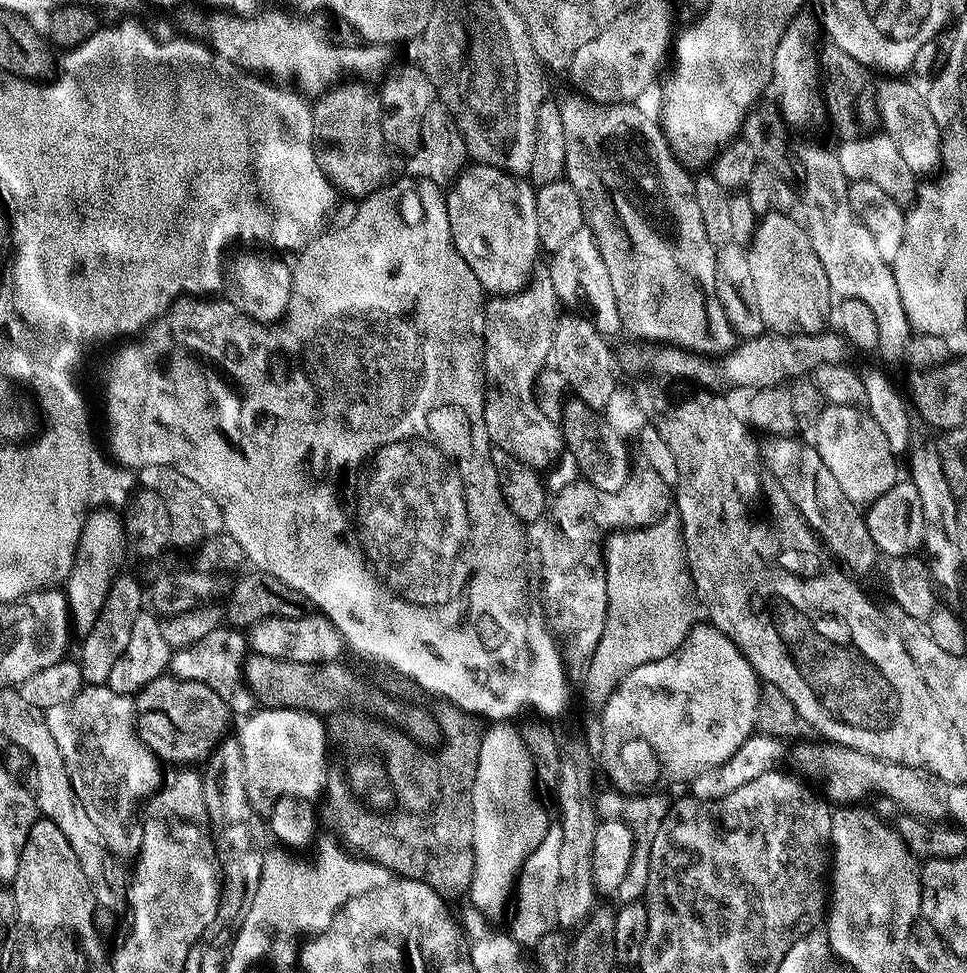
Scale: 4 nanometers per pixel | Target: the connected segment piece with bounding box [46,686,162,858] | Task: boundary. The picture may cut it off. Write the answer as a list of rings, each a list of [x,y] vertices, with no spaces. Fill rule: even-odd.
[[[84,686],[73,700],[67,700],[47,709],[46,721],[65,759],[74,794],[81,800],[91,821],[98,826],[105,846],[117,858],[139,857],[140,847],[144,841],[144,826],[140,813],[142,802],[161,791],[160,767],[162,764],[136,733],[136,706],[133,697],[118,694],[106,686]]]

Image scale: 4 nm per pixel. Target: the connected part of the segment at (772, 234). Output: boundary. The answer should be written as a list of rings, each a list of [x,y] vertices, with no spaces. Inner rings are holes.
[[[779,210],[769,212],[757,223],[747,253],[750,262],[750,278],[756,295],[756,309],[765,329],[776,334],[815,334],[825,331],[830,307],[828,279],[826,270],[822,270],[822,262],[818,262],[818,254],[814,254],[803,223],[799,219],[791,220],[790,217],[783,216]]]

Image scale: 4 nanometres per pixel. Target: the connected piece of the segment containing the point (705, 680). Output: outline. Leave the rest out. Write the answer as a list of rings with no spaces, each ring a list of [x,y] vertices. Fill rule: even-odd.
[[[708,622],[693,624],[678,651],[666,658],[658,658],[658,662],[638,666],[638,670],[626,674],[614,694],[610,694],[598,716],[599,767],[604,767],[609,782],[613,784],[610,785],[617,793],[639,797],[655,789],[659,780],[680,780],[683,776],[693,778],[726,762],[730,754],[734,754],[734,750],[738,750],[738,746],[753,735],[761,685],[750,662],[738,650],[738,646],[726,638],[726,634]]]

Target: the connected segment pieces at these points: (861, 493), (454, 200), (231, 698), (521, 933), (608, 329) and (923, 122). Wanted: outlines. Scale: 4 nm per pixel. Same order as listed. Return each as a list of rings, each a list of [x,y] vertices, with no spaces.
[[[828,404],[821,407],[814,431],[814,446],[822,462],[826,462],[830,474],[834,474],[838,486],[842,486],[842,494],[846,494],[846,498],[850,498],[853,504],[871,505],[873,500],[886,494],[886,490],[890,490],[898,483],[897,453],[890,450],[890,442],[886,434],[882,434],[882,426],[878,426],[878,422],[874,422],[874,418],[869,416],[867,411]]]
[[[473,163],[465,167],[446,196],[450,234],[456,254],[462,257],[466,266],[470,266],[470,270],[474,270],[474,278],[478,278],[485,293],[500,298],[514,296],[528,287],[534,276],[532,267],[536,264],[536,255],[541,255],[542,252],[534,214],[534,199],[531,195],[519,196],[520,184],[521,181],[515,176],[485,164]]]
[[[221,626],[206,634],[206,638],[198,638],[198,642],[175,649],[170,661],[170,672],[178,680],[202,682],[202,686],[210,686],[210,690],[214,690],[214,694],[218,694],[218,698],[226,702],[233,717],[244,718],[254,708],[253,694],[242,677],[242,661],[245,656],[245,633],[231,626]]]
[[[558,822],[549,823],[546,830],[548,840],[542,838],[536,849],[524,860],[520,875],[516,877],[514,901],[516,909],[512,912],[512,929],[510,935],[521,949],[535,949],[546,934],[557,931],[558,926],[552,923],[552,888],[557,889],[560,881],[556,878],[556,860],[561,860],[562,826]]]
[[[586,226],[580,228],[578,234],[571,236],[563,246],[558,246],[556,252],[551,253],[550,260],[552,260],[552,265],[549,266],[546,276],[552,281],[557,301],[563,307],[564,304],[568,307],[565,309],[576,314],[583,314],[591,320],[592,324],[600,331],[601,336],[612,338],[615,332],[619,333],[621,327],[618,318],[618,304],[614,302],[614,290],[610,287],[610,274],[606,271],[606,264],[602,262],[602,254],[598,250],[595,238],[592,237],[592,231]]]
[[[892,78],[889,84],[881,83],[876,97],[883,135],[889,136],[902,154],[903,161],[917,177],[924,178],[927,172],[941,167],[940,131],[934,122],[934,114],[930,114],[925,93],[920,92],[904,78]]]

